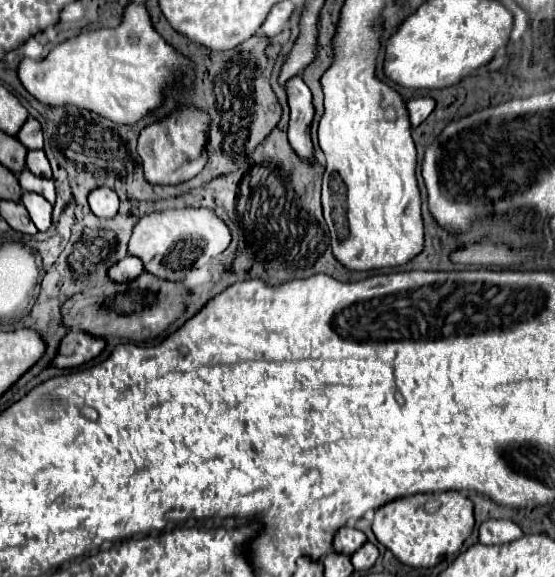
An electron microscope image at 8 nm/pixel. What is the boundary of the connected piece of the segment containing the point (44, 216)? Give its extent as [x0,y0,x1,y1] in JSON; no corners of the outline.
[20,192,52,232]

